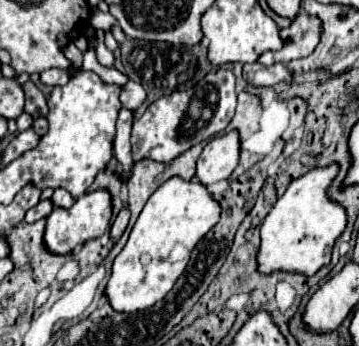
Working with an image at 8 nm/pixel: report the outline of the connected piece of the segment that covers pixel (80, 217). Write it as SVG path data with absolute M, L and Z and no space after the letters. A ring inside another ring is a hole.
M92 191L84 193L76 199L70 209L54 209L46 219L46 233L44 233L44 247L54 255L68 255L74 247L84 245L90 239L98 239L110 225L112 217L112 201L106 191Z

